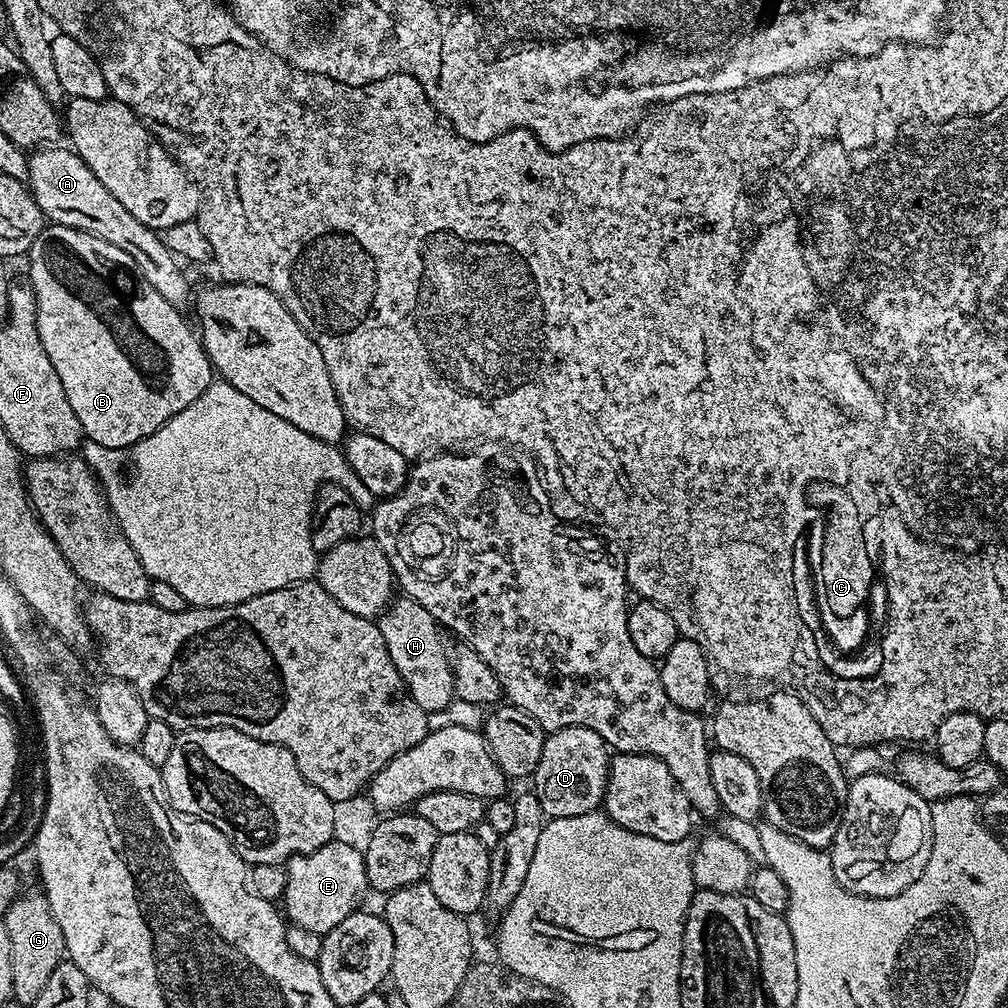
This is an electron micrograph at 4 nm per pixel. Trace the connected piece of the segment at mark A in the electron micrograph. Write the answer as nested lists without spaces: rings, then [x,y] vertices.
[[[44,146],[33,151],[28,157],[28,191],[38,202],[45,221],[53,224],[61,224],[67,228],[77,228],[83,232],[89,232],[92,236],[101,236],[106,242],[118,246],[118,250],[126,250],[130,258],[134,258],[136,271],[166,302],[177,306],[189,303],[188,280],[180,269],[181,261],[174,256],[164,244],[164,237],[159,231],[147,228],[82,162],[82,158],[71,147],[56,148],[60,146]]]

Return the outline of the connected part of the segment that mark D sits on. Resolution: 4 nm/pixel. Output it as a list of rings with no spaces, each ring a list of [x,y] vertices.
[[[573,726],[547,733],[542,758],[538,758],[534,773],[534,791],[545,817],[577,816],[597,811],[604,803],[609,763],[610,749],[594,730]]]

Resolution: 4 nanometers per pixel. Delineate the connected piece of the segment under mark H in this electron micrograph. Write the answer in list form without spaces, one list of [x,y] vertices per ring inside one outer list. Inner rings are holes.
[[[406,595],[393,599],[378,617],[380,633],[390,650],[390,662],[408,687],[410,698],[426,713],[442,710],[454,699],[455,678],[452,676],[450,652],[444,649],[442,629],[436,619],[417,600]]]

